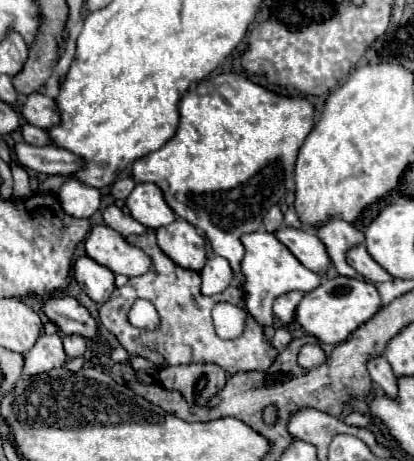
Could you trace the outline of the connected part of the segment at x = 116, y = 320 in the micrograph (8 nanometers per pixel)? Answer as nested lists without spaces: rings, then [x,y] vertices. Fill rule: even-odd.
[[[155,234],[127,236],[127,242],[131,246],[141,248],[151,258],[153,270],[149,270],[147,274],[129,278],[129,282],[123,288],[115,288],[111,300],[99,308],[99,320],[131,356],[147,358],[149,362],[155,364],[157,370],[167,368],[167,366],[191,364],[191,362],[211,362],[223,368],[227,374],[237,374],[237,372],[247,372],[247,370],[267,370],[271,366],[271,362],[277,358],[279,352],[265,340],[263,328],[253,318],[249,318],[241,338],[221,340],[215,334],[211,310],[217,302],[239,304],[241,294],[237,286],[229,286],[221,294],[203,296],[199,290],[201,286],[199,274],[193,270],[185,270],[177,266],[171,258],[167,258],[157,246]],[[137,298],[151,300],[157,306],[157,312],[161,316],[161,326],[155,332],[141,330],[129,324],[127,312]]]

